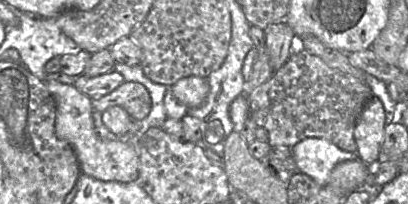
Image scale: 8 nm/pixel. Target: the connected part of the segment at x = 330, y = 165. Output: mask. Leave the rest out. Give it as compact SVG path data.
M309 137L291 147L298 172L306 174L320 185L326 185L336 164L342 161L356 160L356 152L340 149L334 143Z

